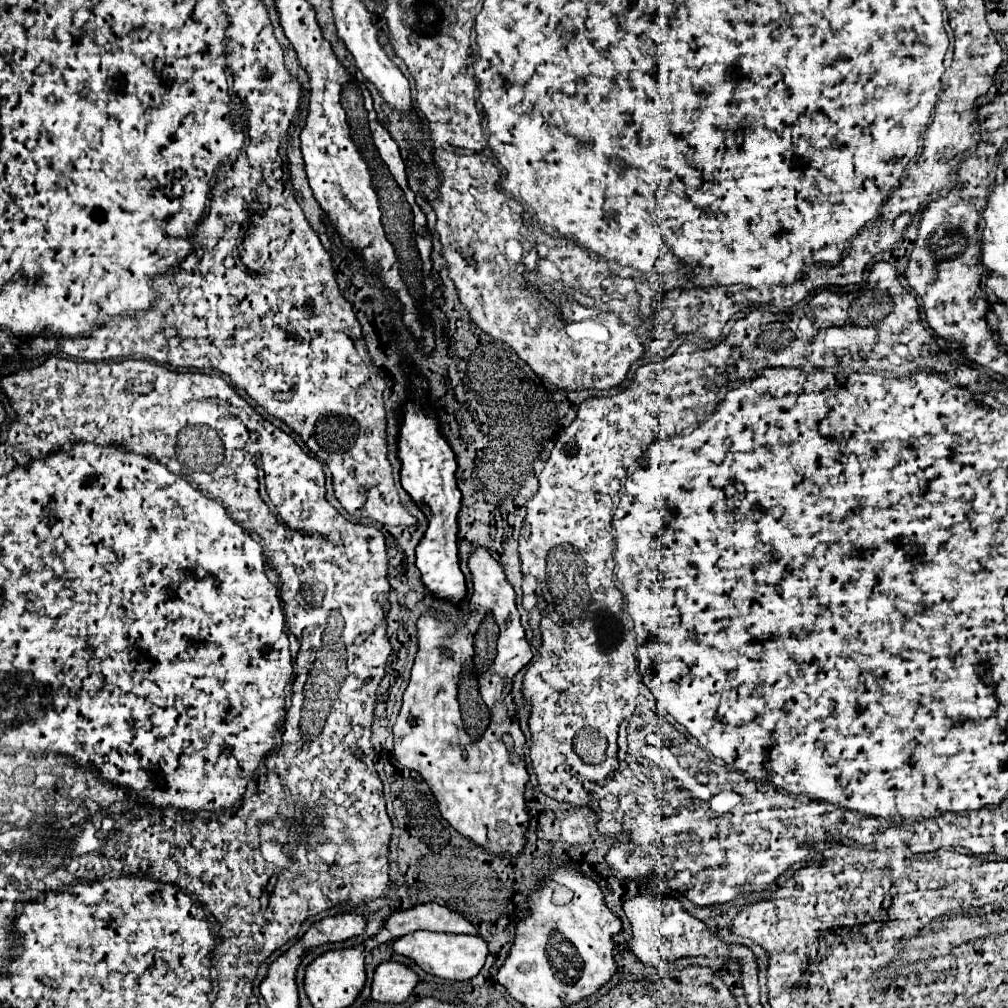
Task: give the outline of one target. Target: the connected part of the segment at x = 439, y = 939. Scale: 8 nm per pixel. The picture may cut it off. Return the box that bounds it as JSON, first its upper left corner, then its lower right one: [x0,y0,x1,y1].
[393,932,489,980]

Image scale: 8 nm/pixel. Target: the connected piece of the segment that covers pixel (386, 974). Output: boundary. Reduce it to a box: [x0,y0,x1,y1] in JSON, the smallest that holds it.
[371,962,419,1004]

